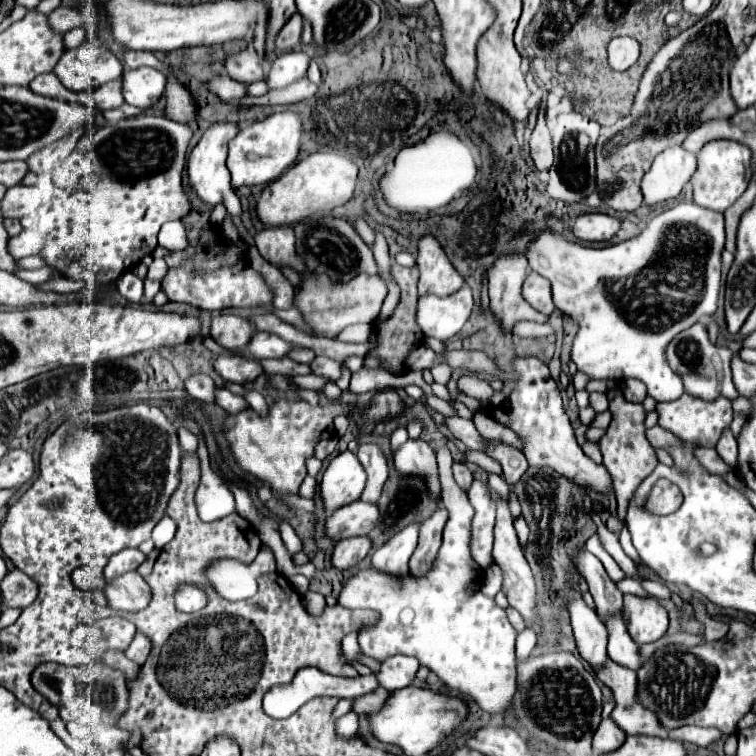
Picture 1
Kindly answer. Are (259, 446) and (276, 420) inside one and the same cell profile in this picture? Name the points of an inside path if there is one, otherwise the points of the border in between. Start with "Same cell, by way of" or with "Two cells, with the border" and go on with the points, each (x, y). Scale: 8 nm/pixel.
Same cell, by way of (268, 437)

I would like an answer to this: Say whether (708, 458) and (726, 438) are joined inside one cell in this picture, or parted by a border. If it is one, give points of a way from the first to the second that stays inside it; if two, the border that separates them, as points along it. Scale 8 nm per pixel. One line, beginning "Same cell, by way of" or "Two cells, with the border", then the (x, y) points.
Two cells, with the border (715, 448), (717, 450), (717, 453), (719, 454), (719, 457), (721, 457), (721, 459), (725, 461), (727, 467), (729, 467), (730, 470)

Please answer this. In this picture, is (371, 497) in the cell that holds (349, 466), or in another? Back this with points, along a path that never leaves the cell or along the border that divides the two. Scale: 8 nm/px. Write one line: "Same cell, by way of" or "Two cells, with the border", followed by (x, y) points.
Two cells, with the border (361, 442), (356, 456), (367, 474), (361, 498)

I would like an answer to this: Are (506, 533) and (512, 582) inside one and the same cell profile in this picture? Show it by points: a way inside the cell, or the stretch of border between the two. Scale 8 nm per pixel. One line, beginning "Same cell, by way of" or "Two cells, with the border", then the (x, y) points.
Same cell, by way of (512, 545), (512, 576)

